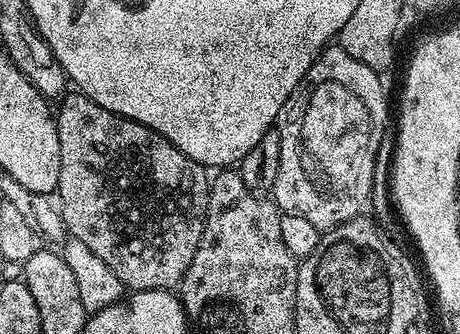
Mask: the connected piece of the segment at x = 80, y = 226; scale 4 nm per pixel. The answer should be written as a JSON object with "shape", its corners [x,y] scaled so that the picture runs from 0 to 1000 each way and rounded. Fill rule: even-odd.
{"shape":[[[170,269],[148,272],[126,302],[120,386],[124,389],[124,425],[133,437],[133,509],[128,512],[124,596],[148,698],[161,716],[185,725],[185,737],[193,737],[193,749],[202,749],[202,760],[211,760],[211,772],[220,772],[220,784],[228,784],[228,796],[237,796],[237,808],[246,808],[246,820],[254,820],[254,832],[263,832],[270,865],[296,874],[387,865],[398,823],[404,820],[420,784],[420,760],[428,760],[428,737],[437,725],[441,698],[441,671],[450,662],[450,599],[459,587],[459,539],[452,506],[420,473],[411,473],[393,449],[385,449],[385,437],[376,437],[376,425],[367,425],[324,377],[246,341],[237,329],[228,329],[228,317],[211,317],[211,305],[202,305]]]}

